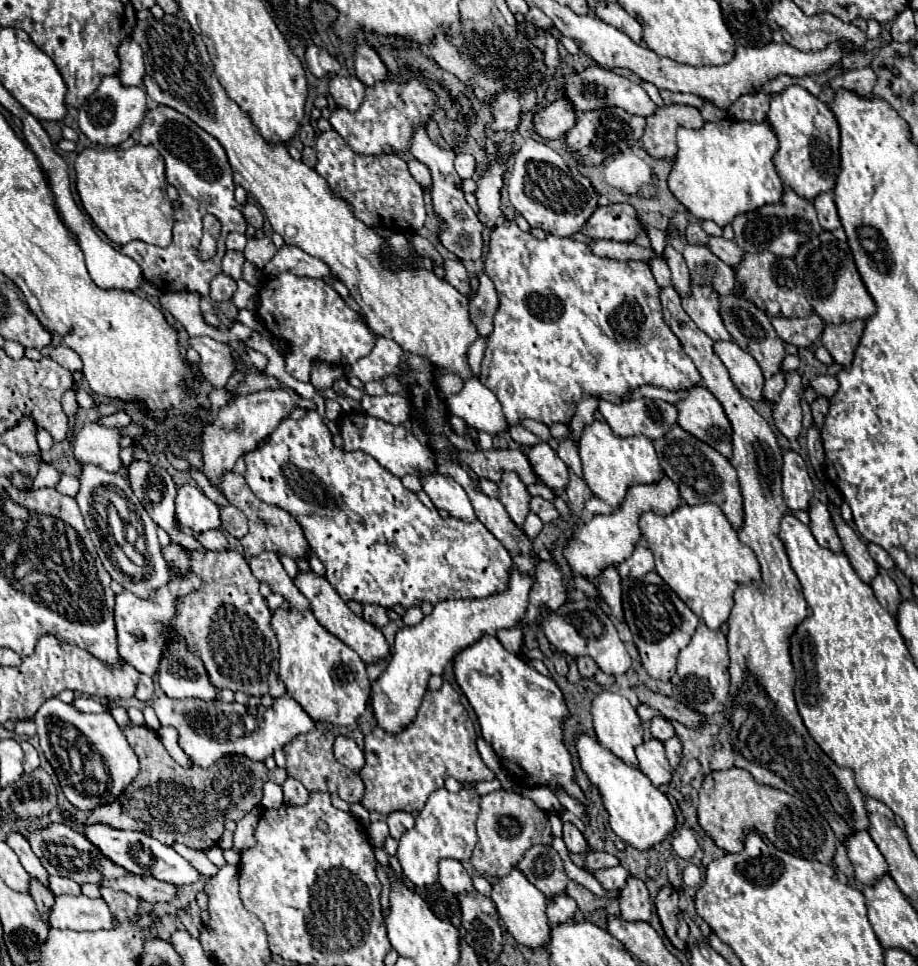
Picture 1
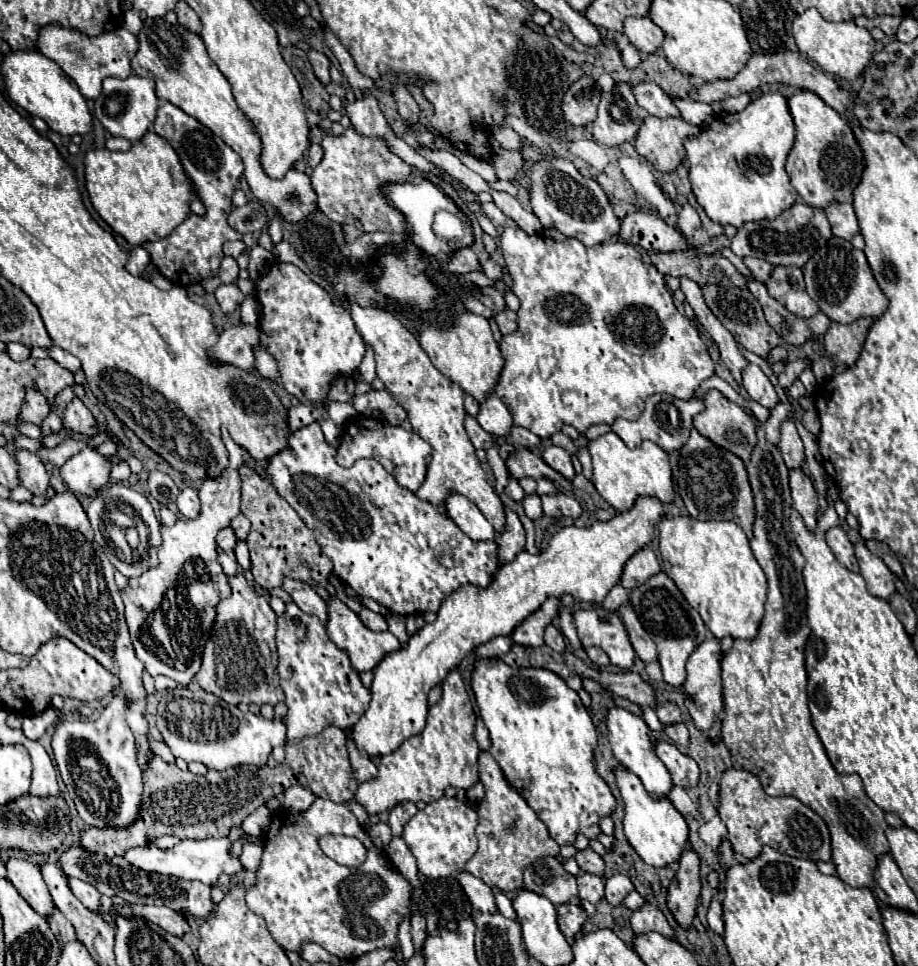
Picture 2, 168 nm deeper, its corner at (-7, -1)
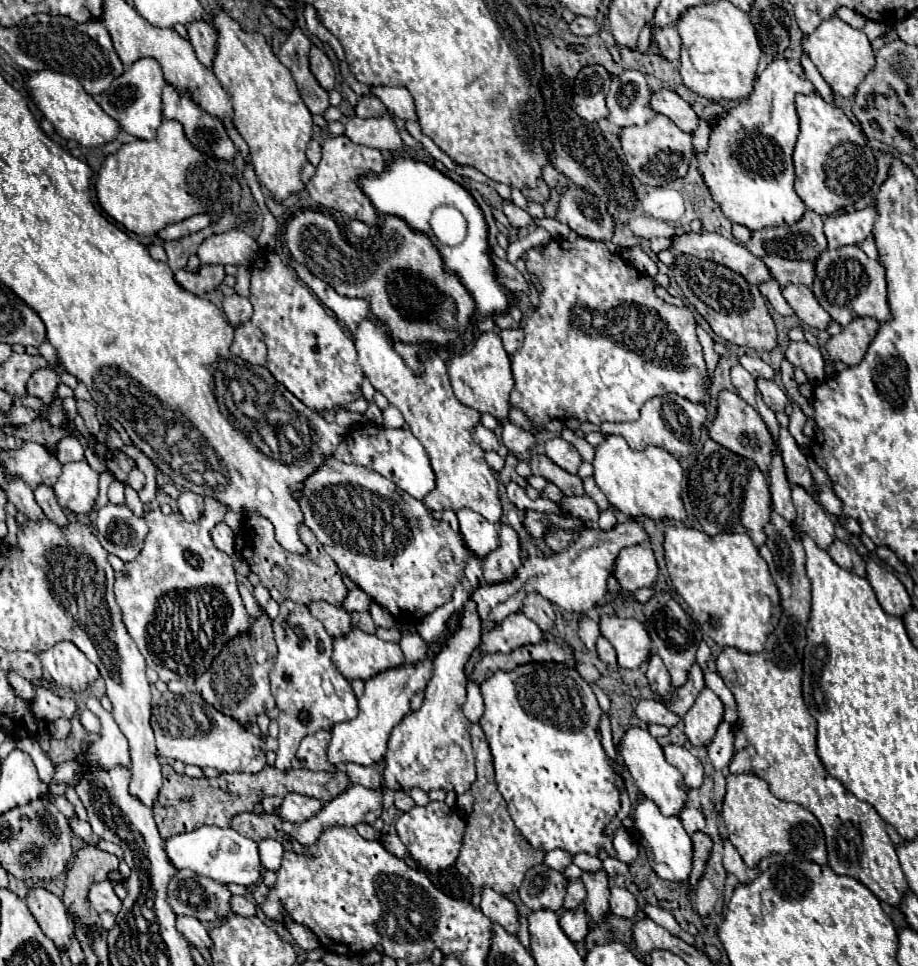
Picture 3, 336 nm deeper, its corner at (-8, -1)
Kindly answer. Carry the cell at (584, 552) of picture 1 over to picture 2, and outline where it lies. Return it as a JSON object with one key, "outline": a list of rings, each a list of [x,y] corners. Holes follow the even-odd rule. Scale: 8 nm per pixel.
{"outline":[[[640,496],[628,512],[616,514],[608,522],[594,522],[588,528],[568,526],[556,532],[548,548],[534,556],[520,552],[512,562],[500,566],[488,590],[456,590],[448,602],[442,602],[438,618],[424,624],[410,636],[408,646],[390,652],[376,668],[370,686],[372,700],[364,716],[352,728],[352,740],[368,756],[394,752],[404,740],[420,734],[428,714],[428,692],[446,680],[446,676],[474,648],[500,634],[512,634],[546,596],[570,592],[574,598],[600,604],[618,584],[624,564],[654,538],[654,526],[664,516],[664,504],[652,496]]]}

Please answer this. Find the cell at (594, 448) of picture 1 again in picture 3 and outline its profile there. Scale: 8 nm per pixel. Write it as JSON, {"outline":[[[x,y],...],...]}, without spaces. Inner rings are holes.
{"outline":[[[607,436],[595,450],[595,482],[607,496],[607,500],[629,518],[651,518],[651,520],[685,520],[685,506],[681,500],[683,468],[667,450],[647,446],[635,452],[627,446],[621,436]]]}

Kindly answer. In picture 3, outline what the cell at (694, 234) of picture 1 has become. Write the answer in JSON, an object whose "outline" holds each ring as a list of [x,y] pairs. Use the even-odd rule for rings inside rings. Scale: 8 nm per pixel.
{"outline":[[[773,280],[773,282],[765,282],[765,286],[759,286],[759,290],[761,290],[761,294],[771,302],[771,306],[779,312],[779,314],[783,314],[783,316],[795,316],[795,312],[793,312],[793,308],[787,304],[787,300],[783,298],[783,294],[781,294],[781,288],[779,288],[779,284]]]}

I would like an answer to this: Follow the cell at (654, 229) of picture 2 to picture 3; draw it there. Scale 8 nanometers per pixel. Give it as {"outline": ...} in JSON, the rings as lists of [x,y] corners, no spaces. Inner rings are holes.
{"outline":[[[709,232],[681,234],[673,238],[671,250],[723,264],[733,272],[741,274],[749,284],[755,284],[755,286],[773,278],[765,262],[753,256],[745,244],[727,240],[721,234],[709,234]]]}

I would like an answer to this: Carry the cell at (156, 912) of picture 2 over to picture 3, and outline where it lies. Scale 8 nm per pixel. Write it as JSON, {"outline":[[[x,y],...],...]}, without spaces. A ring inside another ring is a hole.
{"outline":[[[177,916],[177,930],[197,948],[207,948],[207,950],[213,948],[209,932],[203,928],[203,924],[197,918]]]}

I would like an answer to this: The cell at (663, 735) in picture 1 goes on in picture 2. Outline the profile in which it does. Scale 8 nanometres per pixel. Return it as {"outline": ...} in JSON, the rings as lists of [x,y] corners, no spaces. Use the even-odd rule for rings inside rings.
{"outline":[[[664,704],[664,706],[658,706],[658,708],[656,708],[656,714],[658,714],[658,720],[660,720],[664,726],[680,724],[680,722],[682,722],[680,710],[678,710],[676,704]]]}

